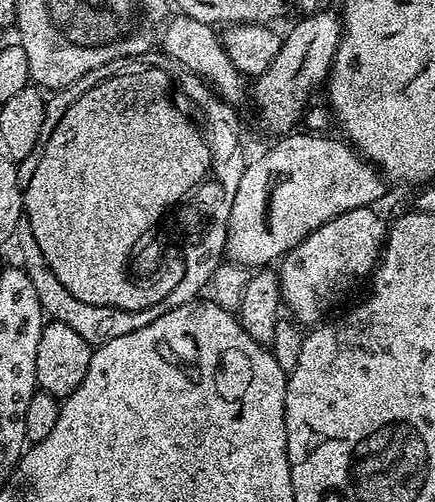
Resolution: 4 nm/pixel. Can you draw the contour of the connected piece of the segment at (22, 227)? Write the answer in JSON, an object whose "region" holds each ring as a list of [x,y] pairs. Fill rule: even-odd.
{"region":[[[26,219],[19,222],[17,230],[17,242],[19,241],[19,253],[23,256],[21,260],[22,268],[26,269],[29,279],[33,279],[33,287],[37,291],[37,299],[41,299],[41,307],[44,314],[50,320],[65,323],[65,327],[73,327],[81,339],[85,339],[92,347],[98,347],[109,343],[109,339],[121,339],[121,335],[129,335],[129,331],[149,327],[153,319],[157,319],[163,314],[164,309],[152,309],[147,314],[136,314],[136,317],[128,315],[117,315],[117,313],[107,312],[106,310],[90,309],[87,303],[81,299],[73,299],[73,295],[61,284],[61,279],[53,275],[45,255],[41,255],[41,247],[37,247],[37,239],[33,239],[33,231],[29,227]],[[105,327],[115,327],[115,329],[105,329]]]}

